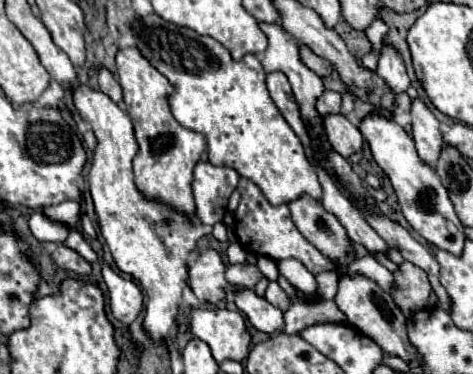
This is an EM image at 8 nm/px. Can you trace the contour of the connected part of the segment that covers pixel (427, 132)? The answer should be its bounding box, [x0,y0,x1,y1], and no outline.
[412,101,442,165]

